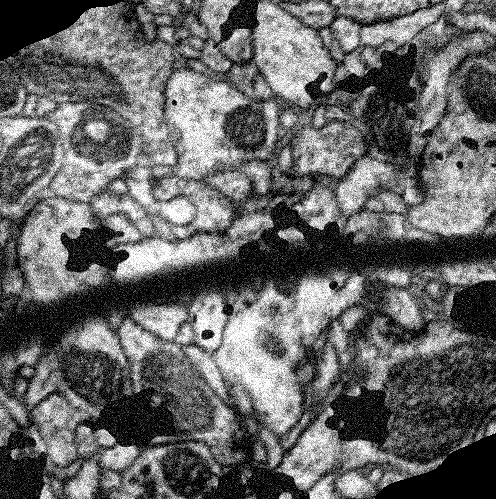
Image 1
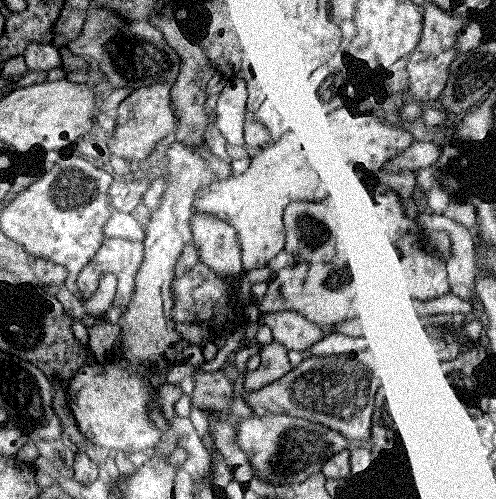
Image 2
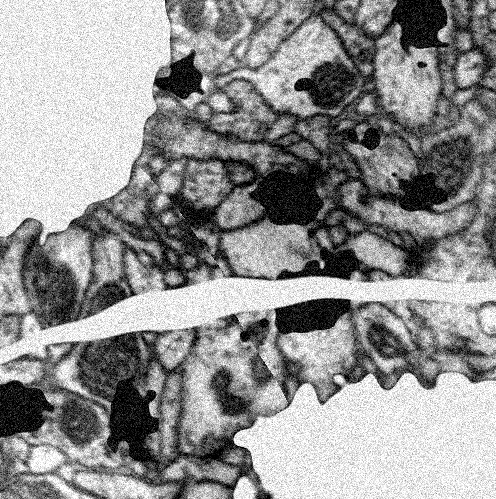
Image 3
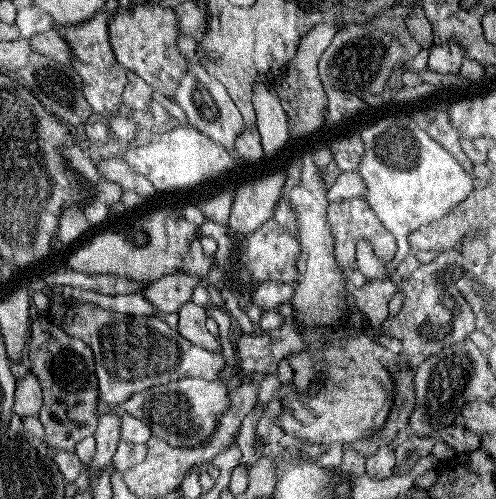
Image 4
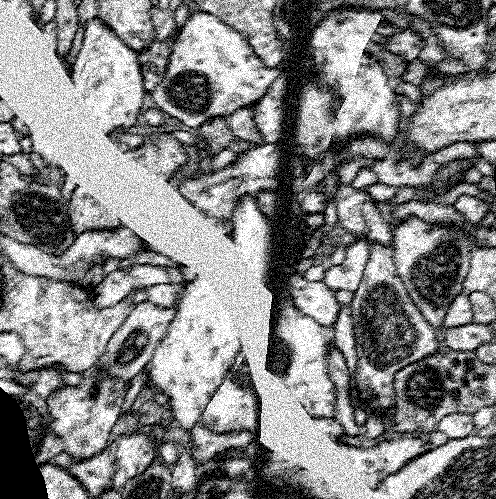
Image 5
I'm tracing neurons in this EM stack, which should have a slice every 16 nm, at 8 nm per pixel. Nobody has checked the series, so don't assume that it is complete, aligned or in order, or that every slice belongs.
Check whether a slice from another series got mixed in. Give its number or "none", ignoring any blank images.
none

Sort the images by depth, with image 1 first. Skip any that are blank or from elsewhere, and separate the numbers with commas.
1, 5, 2, 4, 3

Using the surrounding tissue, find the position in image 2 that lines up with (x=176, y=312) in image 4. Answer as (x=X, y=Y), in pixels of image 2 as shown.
(x=291, y=350)

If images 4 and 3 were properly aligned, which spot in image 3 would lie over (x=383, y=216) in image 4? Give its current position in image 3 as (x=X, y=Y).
(x=266, y=94)

